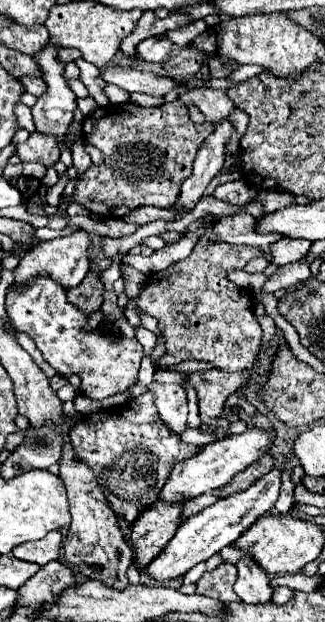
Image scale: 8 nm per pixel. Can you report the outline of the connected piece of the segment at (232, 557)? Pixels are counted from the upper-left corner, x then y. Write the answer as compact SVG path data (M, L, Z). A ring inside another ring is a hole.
M226 546L226 548L222 548L220 556L224 558L224 562L236 564L236 568L238 568L238 582L234 584L234 590L242 602L266 604L272 600L272 584L270 584L266 572L260 566L254 566L254 562L250 558L246 558L244 550Z

